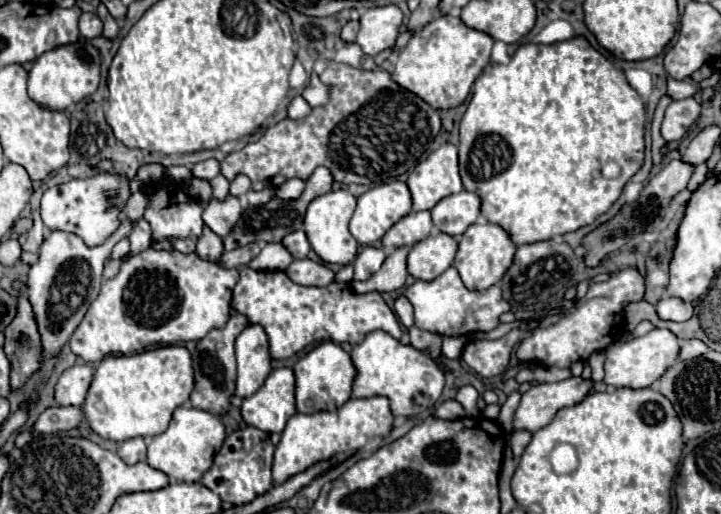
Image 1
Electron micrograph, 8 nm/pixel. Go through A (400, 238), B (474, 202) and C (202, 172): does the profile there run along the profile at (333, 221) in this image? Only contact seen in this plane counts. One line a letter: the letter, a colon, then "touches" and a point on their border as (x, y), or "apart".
A: apart
B: apart
C: apart

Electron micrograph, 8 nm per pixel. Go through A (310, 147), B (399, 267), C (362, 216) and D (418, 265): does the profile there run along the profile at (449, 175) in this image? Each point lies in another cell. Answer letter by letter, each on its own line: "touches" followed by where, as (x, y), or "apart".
A: touches (421, 159)
B: apart
C: touches (410, 194)
D: apart

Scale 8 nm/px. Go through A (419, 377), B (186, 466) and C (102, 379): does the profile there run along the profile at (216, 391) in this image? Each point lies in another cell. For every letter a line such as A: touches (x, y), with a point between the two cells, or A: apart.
A: apart
B: touches (204, 410)
C: touches (193, 373)

